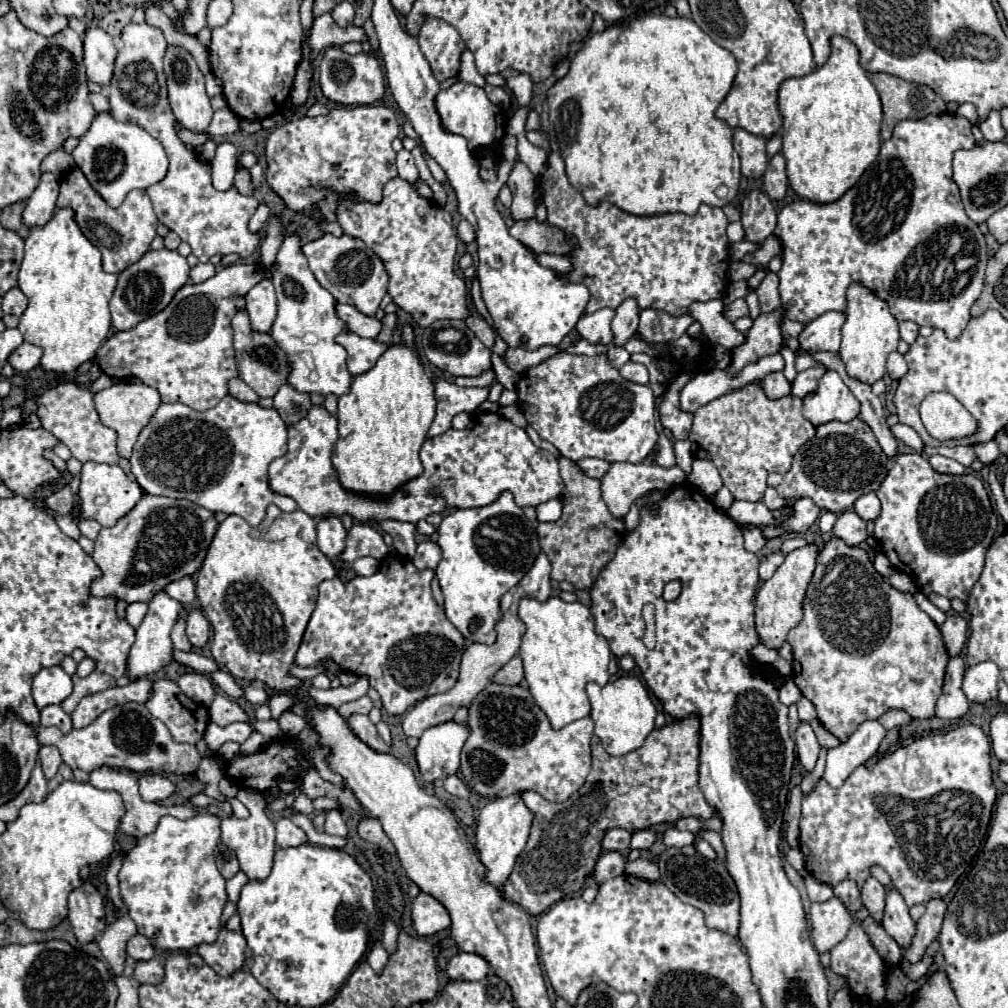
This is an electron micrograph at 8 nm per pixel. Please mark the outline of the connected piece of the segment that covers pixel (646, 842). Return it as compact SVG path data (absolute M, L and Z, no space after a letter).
M642 829L642 831L636 831L632 835L632 843L630 843L630 849L650 849L652 843L658 839L656 831L652 829Z

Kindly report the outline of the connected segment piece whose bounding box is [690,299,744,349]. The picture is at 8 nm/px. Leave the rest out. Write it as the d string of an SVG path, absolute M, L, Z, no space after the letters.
M720 299L708 303L692 303L690 315L702 325L702 333L712 341L720 343L726 349L732 349L744 341L744 335L734 329L734 325L722 315L724 303Z

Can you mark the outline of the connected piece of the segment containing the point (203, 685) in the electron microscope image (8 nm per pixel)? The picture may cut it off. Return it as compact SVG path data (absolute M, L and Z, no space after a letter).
M184 673L178 679L178 687L180 691L184 691L184 695L188 695L192 701L196 703L204 703L204 707L210 707L214 695L216 695L216 687L212 683L212 679L204 673Z

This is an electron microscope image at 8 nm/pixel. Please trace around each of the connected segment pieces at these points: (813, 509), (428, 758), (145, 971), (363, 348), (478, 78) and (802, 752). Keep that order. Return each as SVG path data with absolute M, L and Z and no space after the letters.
M798 499L792 505L786 505L786 507L792 509L792 515L788 519L776 523L776 527L760 527L760 531L766 539L774 539L774 537L780 537L780 535L804 533L820 517L820 507L812 499Z
M454 721L430 727L420 737L416 751L418 769L424 781L432 783L436 779L446 779L458 773L460 749L468 737L468 727Z
M156 959L140 961L140 963L136 963L134 977L136 977L138 983L156 985L156 983L162 983L162 981L164 981L164 967L162 967L162 963L156 961Z
M342 333L336 341L348 351L347 367L353 376L370 371L376 365L378 357L390 347L388 343L364 339L354 333Z
M464 51L464 53L462 53L462 65L460 65L458 79L464 81L464 83L472 83L472 85L476 85L476 87L484 87L484 85L486 85L486 79L476 71L474 55L472 55L470 51Z
M800 721L798 729L794 731L794 739L796 739L796 751L798 751L800 763L808 771L812 771L816 765L816 759L818 759L818 751L820 751L820 745L818 745L812 725L806 721Z

